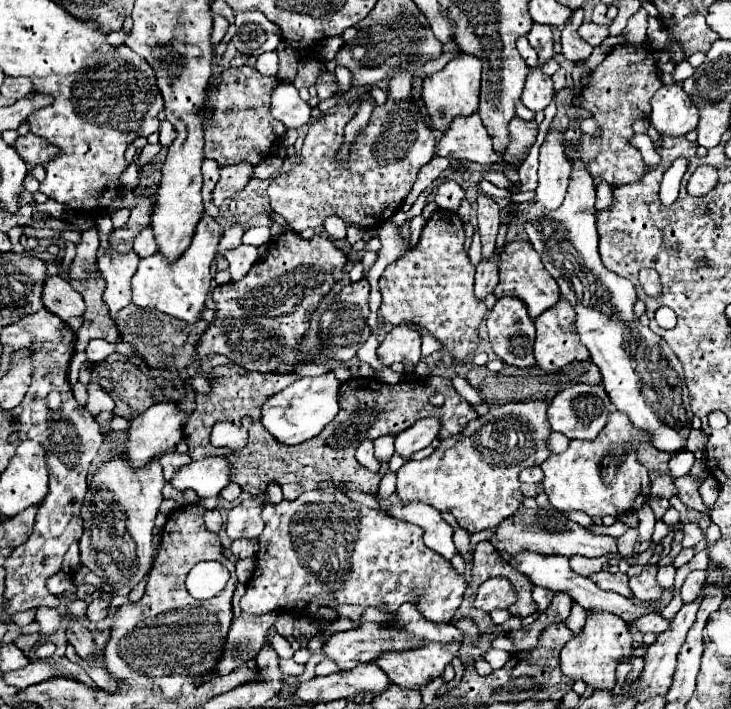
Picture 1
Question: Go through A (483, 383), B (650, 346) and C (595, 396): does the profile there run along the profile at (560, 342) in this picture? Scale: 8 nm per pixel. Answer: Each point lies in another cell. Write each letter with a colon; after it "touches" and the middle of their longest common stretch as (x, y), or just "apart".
A: touches (562, 367)
B: touches (574, 325)
C: apart

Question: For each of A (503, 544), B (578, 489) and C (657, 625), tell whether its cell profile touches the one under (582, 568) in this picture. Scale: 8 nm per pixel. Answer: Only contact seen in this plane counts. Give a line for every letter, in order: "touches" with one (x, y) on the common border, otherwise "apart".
A: touches (592, 557)
B: apart
C: apart

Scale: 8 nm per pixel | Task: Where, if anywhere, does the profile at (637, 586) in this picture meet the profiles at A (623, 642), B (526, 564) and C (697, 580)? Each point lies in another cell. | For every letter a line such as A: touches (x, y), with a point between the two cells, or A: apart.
A: apart
B: touches (642, 601)
C: apart

